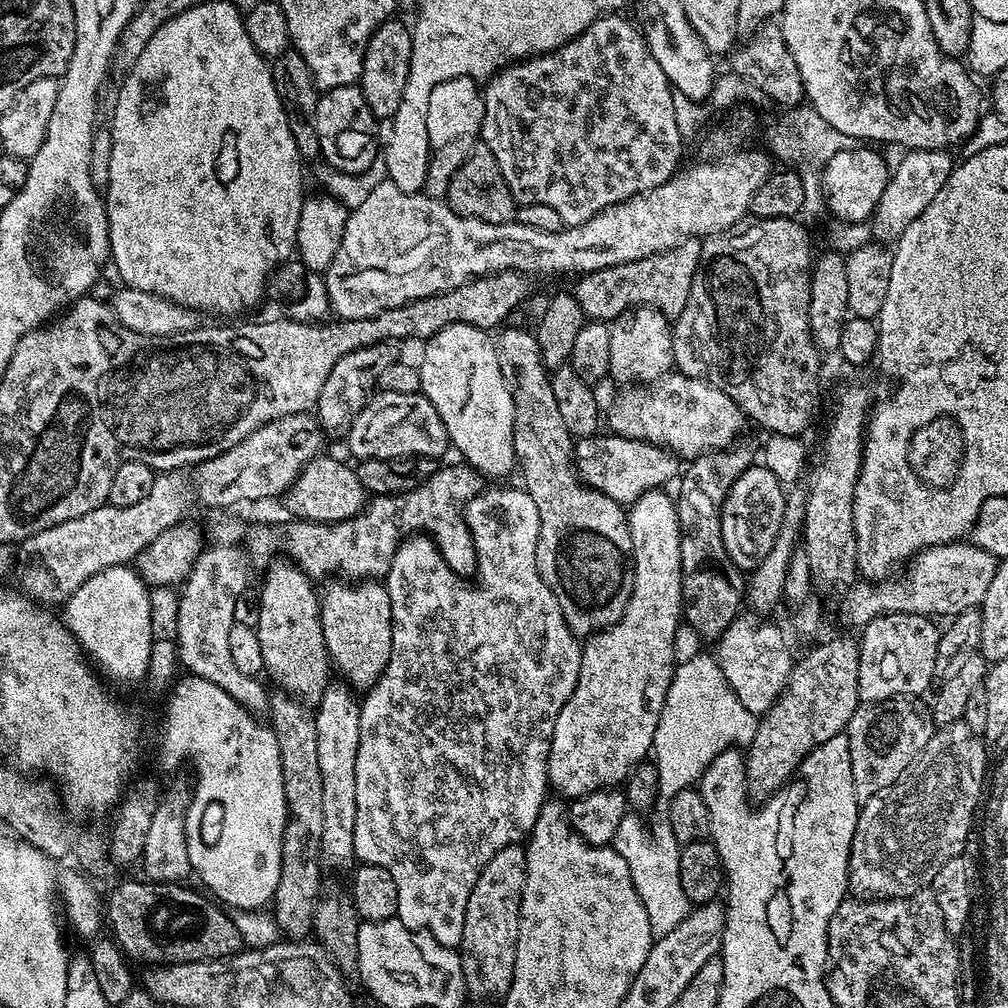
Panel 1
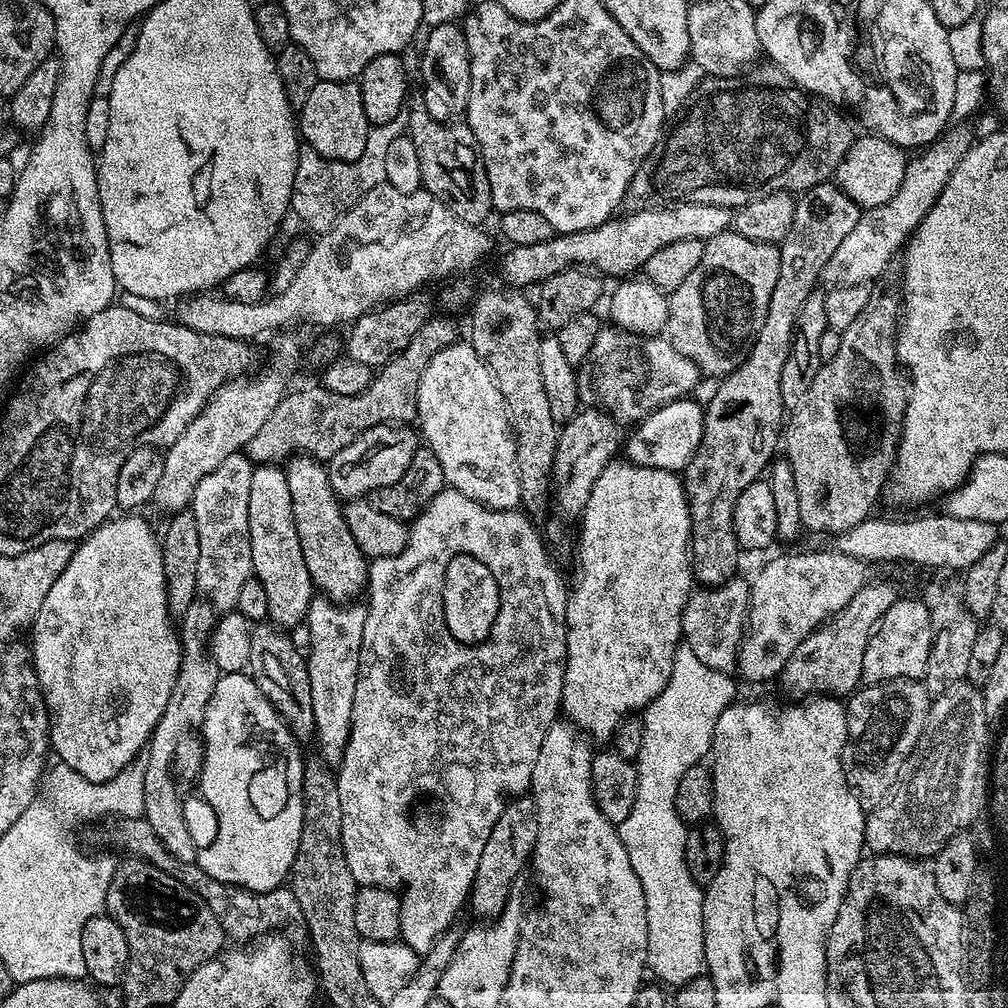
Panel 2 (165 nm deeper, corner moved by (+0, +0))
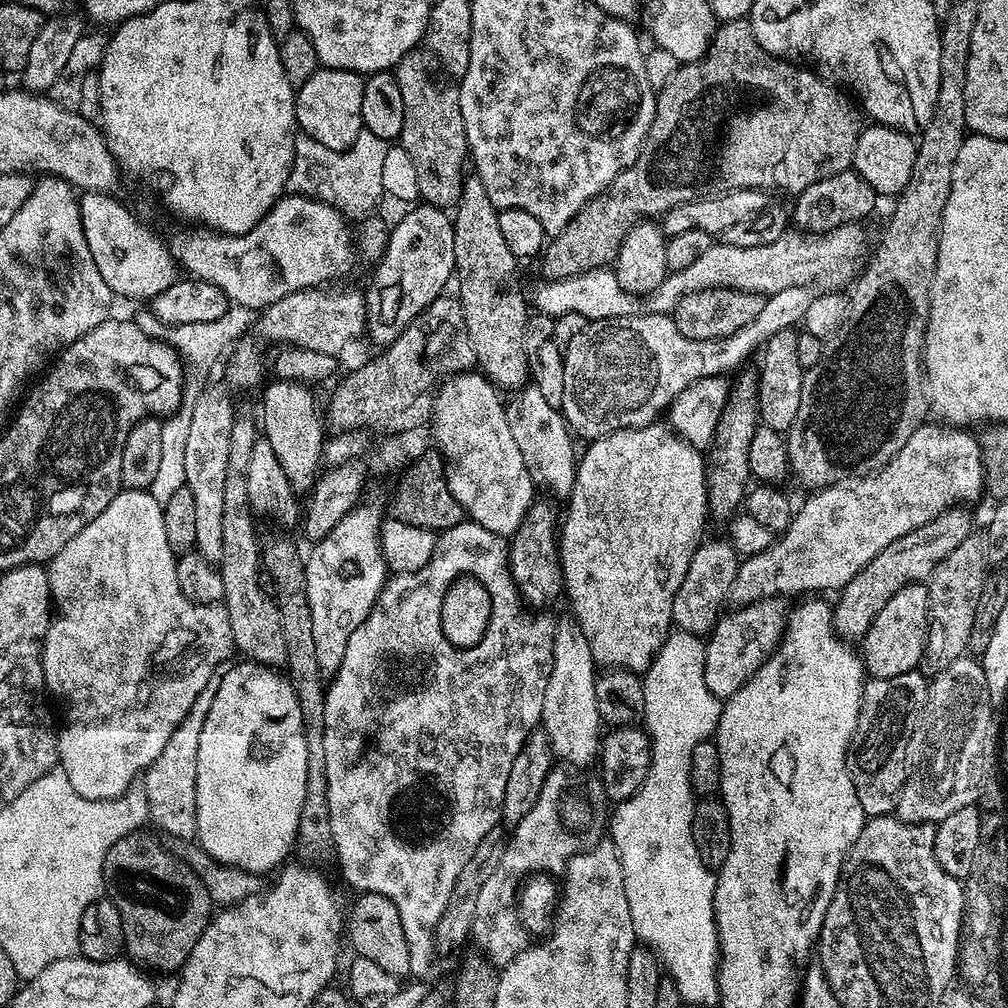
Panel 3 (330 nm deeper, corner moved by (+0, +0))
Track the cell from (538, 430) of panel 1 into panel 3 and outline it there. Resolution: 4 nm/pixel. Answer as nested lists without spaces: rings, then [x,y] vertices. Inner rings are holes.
[[[472,174],[465,179],[460,201],[454,206],[452,225],[458,284],[460,280],[458,299],[466,314],[466,326],[470,330],[470,342],[474,342],[479,371],[497,389],[519,390],[530,380],[524,349],[524,327],[530,308],[525,297],[523,300],[518,293],[508,289],[518,261],[506,247],[498,226],[498,210],[490,202],[490,194],[486,194],[486,186],[482,186],[479,176]]]

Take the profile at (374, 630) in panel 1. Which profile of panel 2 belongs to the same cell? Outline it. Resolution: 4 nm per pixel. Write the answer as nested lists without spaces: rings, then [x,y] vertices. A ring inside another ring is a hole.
[[[296,456],[287,461],[284,468],[286,482],[290,486],[290,502],[294,510],[294,526],[298,530],[298,542],[302,546],[302,558],[306,558],[306,570],[310,570],[310,578],[317,589],[320,588],[325,597],[333,604],[351,605],[365,595],[368,586],[369,557],[354,542],[354,534],[350,534],[350,526],[344,517],[341,497],[330,486],[328,469],[319,460],[312,457]]]

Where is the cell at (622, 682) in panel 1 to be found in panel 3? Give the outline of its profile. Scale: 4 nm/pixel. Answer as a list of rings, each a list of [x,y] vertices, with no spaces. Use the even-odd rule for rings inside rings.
[[[653,422],[645,428],[623,428],[611,432],[609,436],[603,436],[600,440],[591,441],[585,448],[588,449],[579,457],[576,465],[576,481],[566,500],[568,517],[565,520],[563,517],[562,527],[558,532],[558,563],[562,573],[562,588],[565,593],[568,591],[568,600],[572,603],[571,615],[582,630],[582,634],[586,634],[592,658],[597,665],[604,668],[627,668],[630,672],[640,674],[652,665],[662,642],[673,627],[674,594],[678,594],[678,586],[682,586],[682,578],[686,576],[694,550],[700,547],[706,536],[704,520],[709,519],[708,487],[704,484],[706,460],[701,449],[695,448],[693,444],[687,444],[664,422]]]

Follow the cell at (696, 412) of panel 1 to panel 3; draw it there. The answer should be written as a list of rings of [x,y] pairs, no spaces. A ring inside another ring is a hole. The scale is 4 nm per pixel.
[[[537,499],[522,518],[522,526],[510,538],[508,568],[520,595],[529,605],[544,606],[544,603],[562,588],[562,573],[558,563],[558,516],[546,501]]]

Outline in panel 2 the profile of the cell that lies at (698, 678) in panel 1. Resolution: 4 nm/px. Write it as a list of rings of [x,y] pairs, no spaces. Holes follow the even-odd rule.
[[[681,643],[674,654],[674,666],[670,674],[670,682],[666,686],[666,690],[662,690],[662,694],[658,694],[658,698],[654,698],[654,702],[643,709],[642,719],[644,722],[644,741],[642,742],[642,750],[635,758],[636,773],[638,774],[638,794],[634,798],[634,810],[630,810],[630,814],[623,822],[618,825],[620,841],[622,846],[626,846],[628,857],[630,858],[630,866],[634,866],[634,874],[638,874],[638,880],[642,882],[642,890],[646,894],[646,924],[648,926],[648,963],[647,967],[657,976],[655,979],[660,980],[676,980],[675,982],[683,982],[685,980],[693,980],[695,976],[701,975],[702,972],[702,941],[704,939],[704,888],[694,882],[694,878],[690,878],[690,870],[686,870],[686,862],[684,861],[684,847],[686,846],[686,827],[683,818],[676,813],[674,806],[674,793],[678,791],[678,782],[682,779],[682,774],[686,774],[686,770],[692,764],[699,764],[712,751],[712,739],[714,738],[714,726],[718,722],[718,718],[722,714],[722,710],[726,710],[737,699],[736,684],[732,681],[733,677],[727,672],[719,672],[710,666],[706,666],[706,662],[702,662],[702,658],[698,658],[698,654],[694,654],[694,650],[690,650],[690,646]]]

